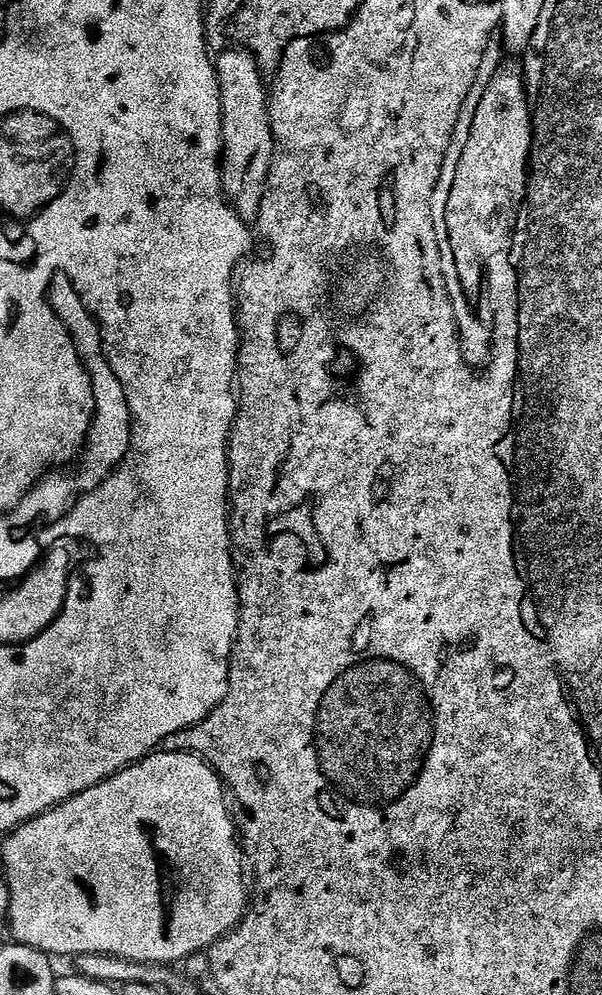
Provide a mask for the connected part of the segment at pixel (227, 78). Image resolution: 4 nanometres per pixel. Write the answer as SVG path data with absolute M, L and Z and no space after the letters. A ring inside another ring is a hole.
M228 50L224 56L215 61L216 73L220 79L220 97L222 98L222 134L224 135L224 151L222 153L222 175L224 177L224 194L229 204L236 209L236 215L245 222L252 222L259 217L260 207L264 192L268 188L268 175L272 165L272 155L276 143L272 137L272 113L270 111L270 92L264 88L265 77L255 61L249 60L244 65L240 56L235 56L235 51Z

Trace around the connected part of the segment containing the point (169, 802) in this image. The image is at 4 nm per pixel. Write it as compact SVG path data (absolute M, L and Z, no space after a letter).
M156 751L137 763L129 764L121 772L109 776L107 780L95 784L93 788L79 792L69 800L63 800L55 808L27 820L25 824L8 833L3 841L4 868L8 871L6 873L9 891L8 920L10 925L12 924L13 934L16 935L13 936L15 943L25 944L27 948L36 948L53 957L75 958L81 952L101 952L103 956L121 956L127 960L136 960L140 964L155 966L184 960L195 952L203 953L216 941L228 935L245 918L244 907L248 904L248 892L244 889L246 861L244 849L240 847L238 824L234 816L232 820L233 809L226 795L224 781L217 776L211 764L190 752Z

